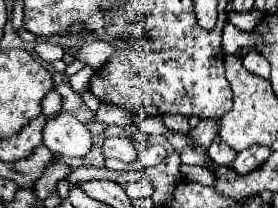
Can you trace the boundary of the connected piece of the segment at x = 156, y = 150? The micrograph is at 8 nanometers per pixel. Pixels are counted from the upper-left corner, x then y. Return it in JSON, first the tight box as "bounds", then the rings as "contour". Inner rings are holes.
{"bounds":[139,145,167,169],"contour":[[[151,145],[151,147],[139,157],[139,161],[141,161],[141,165],[147,169],[147,167],[155,167],[155,165],[159,165],[165,157],[167,157],[165,147],[161,147],[161,145]]]}

